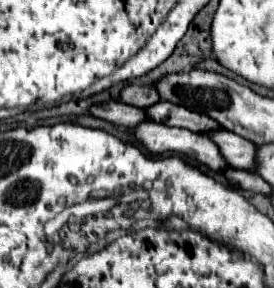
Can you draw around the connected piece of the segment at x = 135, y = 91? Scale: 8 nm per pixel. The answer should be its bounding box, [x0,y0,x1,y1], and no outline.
[120,84,160,108]

